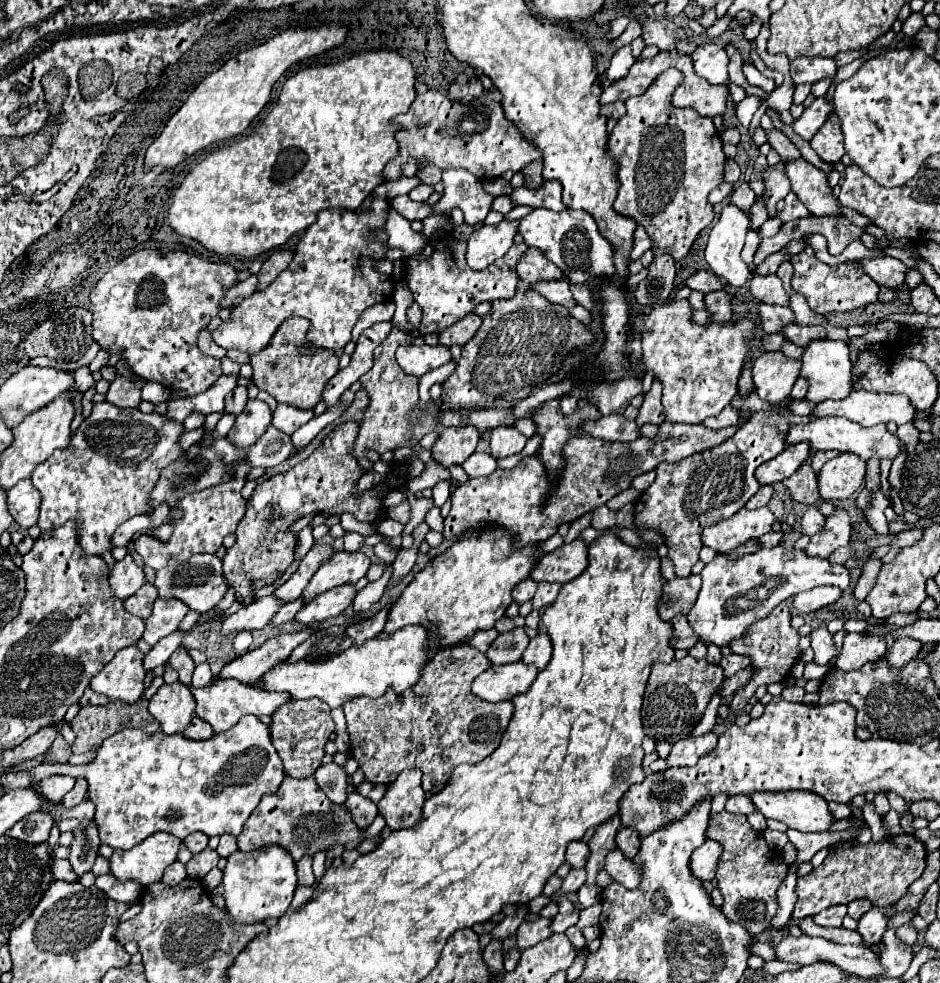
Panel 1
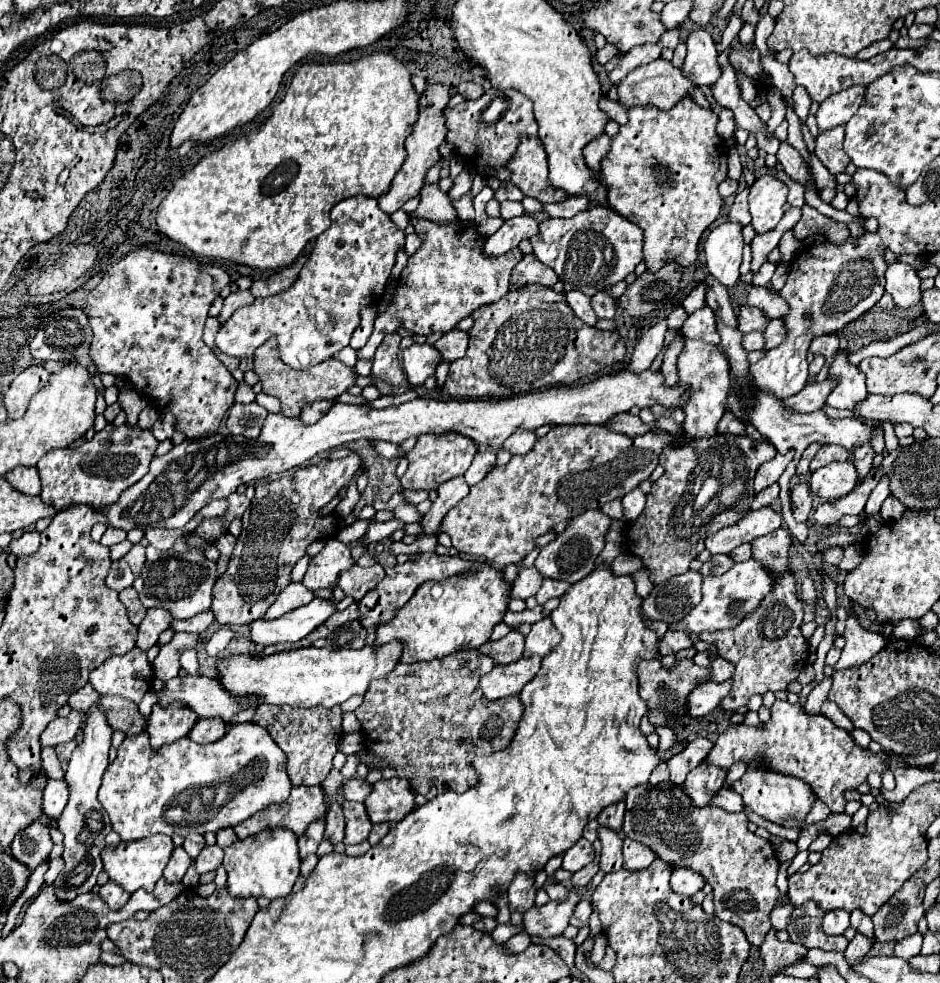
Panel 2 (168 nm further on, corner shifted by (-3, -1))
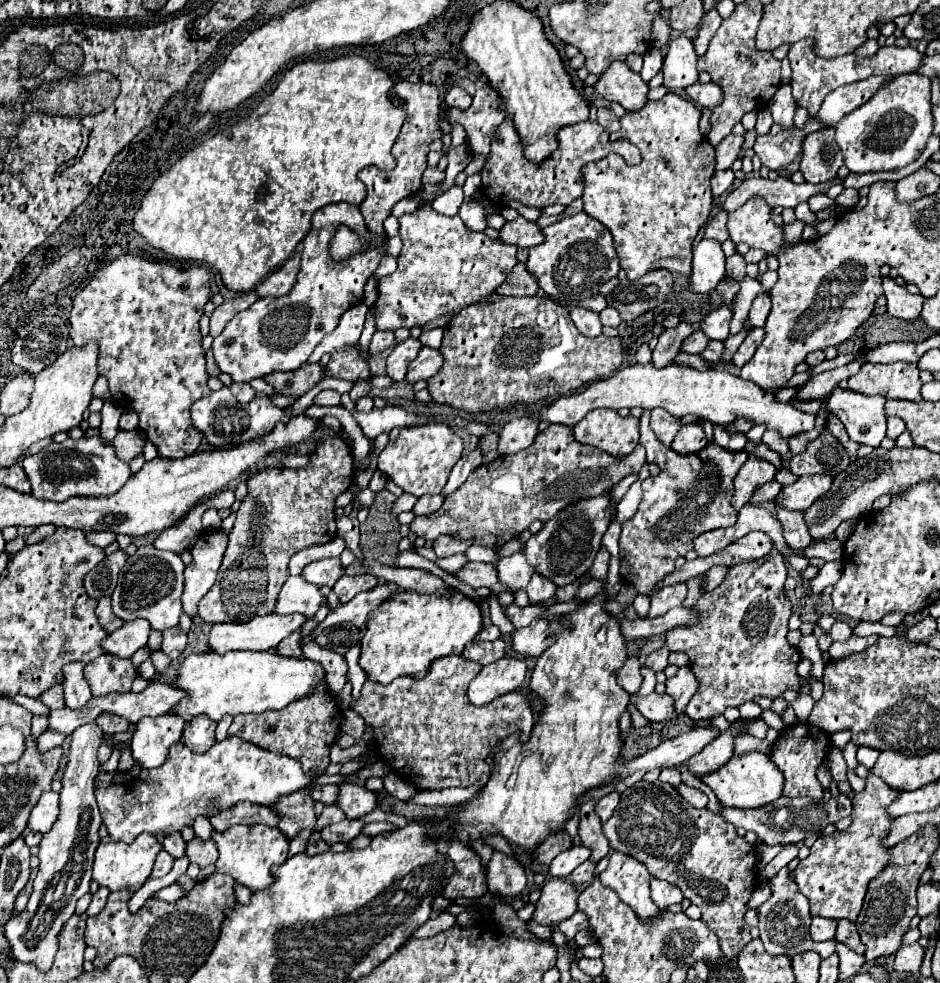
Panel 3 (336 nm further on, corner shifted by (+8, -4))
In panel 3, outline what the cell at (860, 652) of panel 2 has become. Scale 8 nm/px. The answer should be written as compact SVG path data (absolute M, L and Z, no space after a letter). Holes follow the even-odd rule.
M834 622L834 626L830 628L830 638L832 640L840 640L840 642L844 642L844 640L848 640L850 638L850 634L852 634L852 628L846 624L846 622Z

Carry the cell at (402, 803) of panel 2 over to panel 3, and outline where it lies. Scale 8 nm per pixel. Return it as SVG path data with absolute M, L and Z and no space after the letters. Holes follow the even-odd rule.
M340 784L340 796L336 798L336 806L346 814L346 818L360 818L376 808L376 794L358 784Z

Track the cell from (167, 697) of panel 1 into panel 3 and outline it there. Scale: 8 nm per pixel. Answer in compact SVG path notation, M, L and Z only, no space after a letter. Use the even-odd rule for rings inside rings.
M174 714L140 720L130 744L132 758L140 764L140 768L156 768L164 764L170 746L182 740L182 730L184 720Z

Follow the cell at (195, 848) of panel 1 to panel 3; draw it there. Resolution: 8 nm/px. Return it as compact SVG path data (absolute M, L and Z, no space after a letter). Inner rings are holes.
M178 832L168 834L168 836L164 838L162 846L164 846L164 850L168 850L174 858L180 858L180 856L184 856L184 854L186 854L186 842L182 840L182 836L180 836Z

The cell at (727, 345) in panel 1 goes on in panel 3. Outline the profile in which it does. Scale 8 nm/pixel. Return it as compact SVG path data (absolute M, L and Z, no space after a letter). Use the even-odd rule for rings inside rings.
M698 422L682 426L682 430L676 434L676 438L672 442L672 450L682 456L698 452L704 446L706 446L706 436L704 436L704 430Z

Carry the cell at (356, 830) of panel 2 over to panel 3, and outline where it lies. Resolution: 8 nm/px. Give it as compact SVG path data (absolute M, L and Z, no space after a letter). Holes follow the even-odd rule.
M326 806L326 808L322 810L322 814L318 816L314 830L320 832L320 830L326 828L328 824L332 824L332 822L342 822L344 818L346 818L346 816L344 816L344 812L340 812L340 808L336 808L336 806Z

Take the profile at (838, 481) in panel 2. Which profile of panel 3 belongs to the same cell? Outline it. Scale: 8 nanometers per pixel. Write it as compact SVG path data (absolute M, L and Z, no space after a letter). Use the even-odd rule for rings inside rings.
M824 474L804 476L804 478L798 478L794 484L784 486L774 502L786 510L804 512L810 504L814 504L820 496L824 496L824 492L828 492L830 486L832 486L830 476L824 476Z

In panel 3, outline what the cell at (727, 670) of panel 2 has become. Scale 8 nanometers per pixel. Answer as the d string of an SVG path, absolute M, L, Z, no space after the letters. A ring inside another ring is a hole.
M684 666L676 672L676 676L666 680L666 694L674 698L674 708L676 714L682 714L686 704L690 702L690 698L696 694L698 690L698 680L692 672L690 666Z

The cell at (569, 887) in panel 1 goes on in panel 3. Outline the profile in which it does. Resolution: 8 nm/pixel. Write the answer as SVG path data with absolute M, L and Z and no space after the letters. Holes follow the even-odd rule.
M586 860L584 864L580 864L580 866L570 874L570 882L574 882L574 884L586 884L586 882L590 882L590 880L594 878L594 868L596 868L596 864L590 862L590 860Z

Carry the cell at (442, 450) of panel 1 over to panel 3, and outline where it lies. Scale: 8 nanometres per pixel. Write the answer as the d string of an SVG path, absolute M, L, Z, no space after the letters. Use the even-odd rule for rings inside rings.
M426 422L412 428L402 428L398 438L390 440L378 454L378 470L408 494L440 494L460 456L462 440L444 422Z

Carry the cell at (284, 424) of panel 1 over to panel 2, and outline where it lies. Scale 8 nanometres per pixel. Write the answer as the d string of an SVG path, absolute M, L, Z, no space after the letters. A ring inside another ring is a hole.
M315 401L311 405L307 405L307 409L303 409L303 413L299 415L299 419L305 423L305 425L313 425L319 417L323 417L331 407L331 401Z

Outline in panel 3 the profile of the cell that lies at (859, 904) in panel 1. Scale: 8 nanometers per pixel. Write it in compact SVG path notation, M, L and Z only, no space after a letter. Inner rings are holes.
M840 920L838 922L838 930L836 930L836 942L842 942L846 944L850 950L858 952L858 954L864 954L864 944L860 942L860 936L856 932L856 926L850 922L850 920Z

